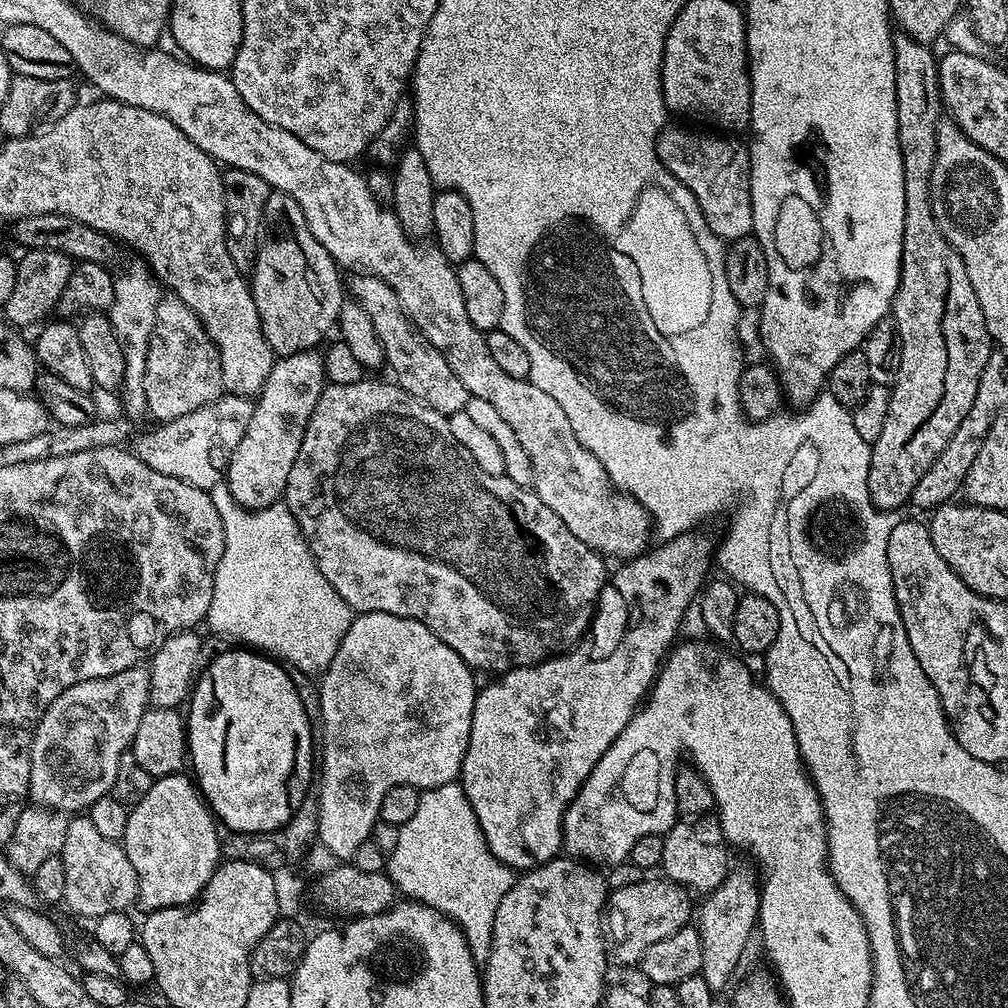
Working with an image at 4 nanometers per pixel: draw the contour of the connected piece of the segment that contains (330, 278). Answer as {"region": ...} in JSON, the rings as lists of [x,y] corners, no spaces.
{"region":[[[269,191],[250,287],[264,337],[277,357],[306,352],[325,343],[324,335],[337,327],[340,307],[346,302],[346,288],[340,285],[340,275],[341,269],[326,246],[310,234],[302,206],[290,194]]]}

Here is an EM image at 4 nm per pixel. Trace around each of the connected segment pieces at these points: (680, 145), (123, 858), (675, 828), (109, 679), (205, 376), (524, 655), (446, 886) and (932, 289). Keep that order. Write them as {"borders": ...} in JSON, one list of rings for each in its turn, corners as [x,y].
{"borders":[[[[665,127],[660,133],[660,138],[656,141],[656,153],[659,154],[668,172],[674,174],[674,178],[678,178],[678,182],[682,182],[682,186],[686,186],[690,194],[694,194],[695,207],[700,208],[704,215],[703,227],[707,228],[711,235],[725,242],[749,235],[752,232],[752,203],[750,202],[750,154],[747,143],[728,134],[709,134],[704,130],[687,132],[684,128],[672,127]]],[[[76,816],[69,821],[66,840],[58,856],[63,866],[63,873],[66,874],[66,894],[63,901],[72,913],[95,920],[102,914],[125,911],[130,908],[129,905],[132,902],[134,904],[137,901],[139,897],[137,875],[134,873],[134,866],[131,865],[123,845],[119,841],[103,837],[87,816]]],[[[696,818],[691,822],[677,822],[667,829],[664,836],[660,868],[673,884],[679,884],[681,888],[693,893],[707,894],[727,878],[730,871],[728,852],[730,853],[730,845],[724,839],[719,819]]],[[[144,666],[127,668],[118,674],[107,676],[106,678],[94,678],[86,682],[78,682],[74,686],[67,688],[62,694],[58,694],[58,698],[54,698],[52,705],[42,713],[40,721],[36,724],[32,732],[32,746],[30,748],[30,786],[28,787],[31,803],[41,808],[53,808],[55,812],[76,814],[81,810],[87,810],[94,802],[98,802],[98,798],[109,795],[114,786],[114,778],[118,774],[118,762],[122,759],[122,754],[131,749],[132,739],[138,730],[138,722],[142,722],[142,714],[148,711],[150,707],[150,701],[148,699],[149,694],[150,678],[148,677],[148,669]]],[[[171,294],[165,295],[156,307],[156,321],[150,338],[150,350],[146,358],[144,389],[146,390],[148,412],[156,422],[182,418],[182,414],[190,414],[194,410],[214,402],[219,396],[225,395],[222,364],[216,343],[209,338],[208,331],[202,326],[200,319],[178,297]]],[[[365,378],[358,382],[328,384],[325,387],[323,394],[318,398],[318,406],[314,406],[314,414],[306,426],[306,434],[302,438],[298,458],[290,470],[290,478],[284,488],[283,499],[294,514],[294,518],[318,562],[318,570],[322,570],[322,574],[326,574],[326,582],[330,582],[330,586],[334,586],[334,590],[338,590],[340,597],[352,607],[353,613],[385,612],[386,614],[398,614],[402,618],[423,620],[428,629],[434,634],[438,634],[438,638],[442,638],[442,642],[446,642],[446,646],[450,646],[450,650],[454,650],[454,654],[458,654],[458,658],[465,660],[469,668],[473,670],[481,668],[493,674],[503,674],[510,671],[511,668],[525,668],[531,664],[541,664],[548,657],[557,655],[558,650],[575,648],[585,639],[586,629],[591,625],[592,617],[596,615],[596,604],[600,601],[600,591],[604,588],[610,575],[609,569],[604,569],[605,557],[601,556],[599,552],[595,552],[590,546],[586,546],[586,542],[578,542],[578,538],[574,538],[574,534],[570,534],[570,530],[566,530],[566,522],[562,522],[562,518],[558,518],[558,514],[554,514],[554,510],[550,510],[550,506],[546,506],[546,502],[542,502],[542,498],[538,498],[532,488],[518,486],[509,476],[486,474],[486,470],[482,470],[478,466],[478,462],[474,462],[474,458],[470,458],[470,450],[466,450],[466,446],[462,446],[454,438],[454,434],[450,434],[448,417],[442,415],[441,412],[434,411],[430,406],[426,406],[395,382],[383,384],[380,380]]],[[[453,782],[437,788],[423,789],[418,811],[399,830],[398,846],[386,856],[386,871],[388,877],[395,882],[397,893],[438,910],[443,916],[449,916],[462,930],[477,965],[487,964],[494,938],[494,914],[498,914],[498,902],[502,902],[502,898],[506,898],[506,890],[510,890],[514,872],[501,864],[498,858],[494,858],[488,848],[464,787]]],[[[896,34],[892,37],[894,46],[894,70],[896,71],[896,105],[898,106],[898,142],[902,150],[902,162],[904,163],[904,189],[906,190],[906,218],[904,219],[904,241],[902,242],[903,262],[900,263],[900,281],[896,296],[892,299],[890,309],[891,319],[896,321],[896,329],[900,335],[900,366],[896,381],[890,385],[890,410],[886,413],[886,426],[882,426],[882,434],[878,434],[878,442],[872,444],[872,457],[870,458],[870,474],[868,475],[868,485],[870,486],[870,498],[876,503],[880,510],[897,510],[903,504],[907,505],[912,498],[914,486],[918,486],[918,481],[930,466],[946,450],[950,438],[954,438],[954,430],[962,426],[962,418],[966,418],[966,413],[970,411],[970,405],[974,403],[974,394],[978,394],[978,378],[982,378],[982,370],[986,362],[992,357],[994,351],[994,341],[992,335],[988,333],[986,318],[982,314],[982,306],[978,306],[978,294],[974,294],[974,286],[970,286],[970,274],[966,274],[966,262],[946,242],[942,230],[938,230],[938,222],[934,218],[932,209],[932,195],[930,194],[930,178],[934,170],[934,158],[936,157],[936,125],[942,120],[942,101],[940,98],[940,79],[936,73],[938,67],[937,53],[932,53],[933,49],[929,45],[918,42],[914,38],[903,34]]]]}

